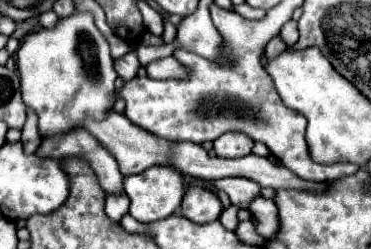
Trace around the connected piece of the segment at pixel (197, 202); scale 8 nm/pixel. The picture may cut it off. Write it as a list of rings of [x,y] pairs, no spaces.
[[[192,186],[186,190],[186,196],[182,200],[182,216],[196,224],[214,222],[222,212],[222,202],[218,196],[208,188]]]

